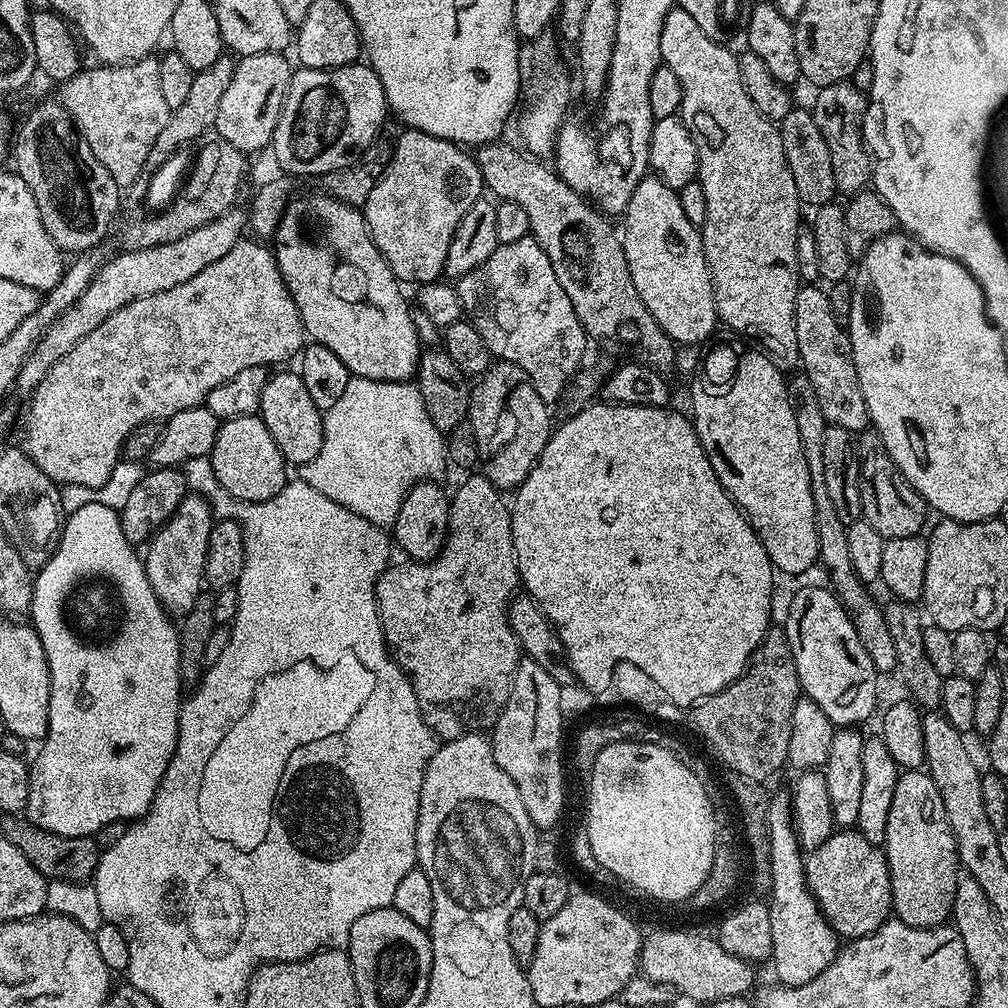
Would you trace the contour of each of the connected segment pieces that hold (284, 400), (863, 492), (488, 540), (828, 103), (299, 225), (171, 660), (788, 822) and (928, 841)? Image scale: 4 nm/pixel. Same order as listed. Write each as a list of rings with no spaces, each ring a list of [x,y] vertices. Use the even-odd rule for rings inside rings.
[[[284,370],[273,371],[266,386],[262,386],[259,418],[266,430],[270,430],[274,446],[278,446],[289,465],[299,466],[314,462],[314,458],[318,458],[318,450],[322,450],[324,413],[318,410],[318,406],[314,406],[310,394],[306,391],[306,382],[302,382],[299,371],[280,371]]]
[[[869,426],[859,433],[858,443],[860,446],[860,514],[863,520],[870,522],[870,526],[874,526],[874,530],[878,530],[878,534],[882,534],[885,540],[921,535],[925,531],[924,500],[916,493],[914,486],[906,482],[906,478],[898,470],[894,458],[890,458],[875,428]]]
[[[483,474],[472,476],[469,480],[464,480],[453,491],[450,496],[448,506],[448,537],[441,550],[433,560],[423,562],[403,562],[404,564],[393,563],[385,572],[381,572],[377,578],[376,585],[376,605],[380,611],[380,621],[384,627],[384,640],[388,643],[388,650],[392,653],[393,660],[398,667],[408,675],[412,682],[412,689],[416,692],[418,706],[426,726],[431,730],[432,735],[441,741],[462,738],[471,732],[480,732],[495,724],[500,716],[500,711],[506,706],[510,698],[510,690],[514,682],[516,667],[520,665],[522,653],[520,644],[516,641],[514,630],[508,621],[508,605],[511,604],[513,596],[517,595],[521,587],[520,571],[518,562],[514,554],[514,534],[512,533],[512,513],[509,501],[503,500],[501,489],[495,488],[488,481],[488,477]]]
[[[852,83],[831,84],[815,93],[816,101],[810,104],[814,122],[830,146],[830,163],[834,165],[837,193],[855,194],[865,191],[872,178],[873,159],[864,142],[864,112],[868,108],[868,96]]]
[[[323,190],[308,192],[305,196],[293,195],[289,199],[287,206],[285,206],[282,218],[276,227],[274,251],[276,253],[276,261],[278,262],[278,270],[290,290],[294,302],[298,306],[298,314],[300,315],[300,321],[304,324],[305,333],[315,343],[334,350],[334,354],[338,354],[338,358],[342,358],[342,362],[346,362],[348,371],[352,376],[361,376],[371,380],[385,380],[386,382],[408,382],[415,377],[416,368],[420,364],[422,347],[412,321],[413,309],[411,307],[408,308],[408,300],[404,297],[403,290],[405,291],[405,289],[402,287],[401,281],[397,280],[394,273],[390,270],[386,258],[382,258],[378,246],[374,246],[368,224],[364,221],[363,211],[359,207],[343,204],[341,200],[337,200],[335,196],[329,196]]]
[[[92,504],[82,506],[65,519],[58,550],[54,550],[50,562],[46,562],[38,569],[32,581],[30,623],[42,642],[42,650],[46,650],[46,662],[50,670],[50,722],[48,733],[44,735],[39,745],[40,753],[37,754],[36,761],[33,759],[30,764],[32,777],[26,809],[27,819],[35,822],[42,830],[54,834],[92,836],[104,823],[114,823],[121,818],[145,816],[149,806],[154,802],[154,794],[162,782],[162,774],[166,774],[166,766],[170,766],[170,758],[176,749],[178,718],[182,703],[179,634],[173,617],[164,611],[146,578],[141,553],[128,541],[126,534],[122,534],[119,511],[111,509],[110,506]]]
[[[787,791],[780,792],[768,803],[768,841],[775,863],[773,888],[767,901],[770,914],[772,954],[770,965],[780,982],[803,982],[818,978],[834,962],[842,944],[828,920],[820,912],[804,877],[805,853],[796,837],[792,819],[792,798]]]
[[[904,770],[901,771],[898,778],[898,786],[894,786],[894,802],[890,805],[890,818],[886,822],[886,838],[882,845],[884,857],[888,863],[890,870],[890,890],[892,891],[892,910],[895,919],[903,922],[906,926],[914,926],[915,928],[939,928],[952,915],[952,907],[954,906],[954,890],[956,889],[956,881],[962,875],[962,865],[960,856],[956,853],[956,843],[954,842],[954,834],[950,830],[950,822],[946,818],[946,806],[942,802],[942,794],[938,794],[938,786],[934,786],[934,778],[930,778],[927,771],[924,770]]]

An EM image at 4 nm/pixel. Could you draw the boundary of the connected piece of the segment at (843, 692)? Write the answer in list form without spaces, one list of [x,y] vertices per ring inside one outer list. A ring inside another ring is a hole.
[[[816,584],[798,589],[788,604],[788,617],[782,621],[782,627],[794,658],[801,693],[813,700],[837,729],[860,726],[863,720],[870,719],[876,708],[878,673],[874,662],[870,662],[870,654],[866,654],[866,646],[858,638],[852,617],[835,591]]]

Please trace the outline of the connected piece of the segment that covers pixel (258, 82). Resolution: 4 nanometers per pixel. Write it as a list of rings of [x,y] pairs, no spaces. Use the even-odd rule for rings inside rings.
[[[263,52],[241,56],[236,60],[234,78],[230,78],[230,86],[226,86],[218,106],[214,132],[215,135],[226,138],[226,142],[230,142],[230,146],[240,152],[260,152],[271,145],[294,71],[293,65],[288,65],[286,57],[278,52]]]

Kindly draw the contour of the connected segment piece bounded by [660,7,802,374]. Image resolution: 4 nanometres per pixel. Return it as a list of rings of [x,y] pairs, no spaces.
[[[672,8],[670,14],[666,14],[666,22],[662,22],[660,58],[663,67],[674,70],[674,78],[682,84],[678,115],[692,131],[698,146],[698,179],[702,190],[706,190],[706,222],[702,226],[702,235],[706,262],[712,272],[716,315],[723,327],[725,324],[736,331],[733,333],[744,338],[756,336],[755,343],[768,353],[774,366],[788,374],[800,368],[794,302],[802,287],[796,249],[802,227],[802,205],[798,190],[794,190],[794,174],[790,174],[790,166],[786,166],[779,127],[765,118],[754,102],[750,102],[750,94],[746,94],[746,86],[742,86],[737,53],[722,45],[720,40],[711,40],[702,34],[694,18],[681,8]]]

